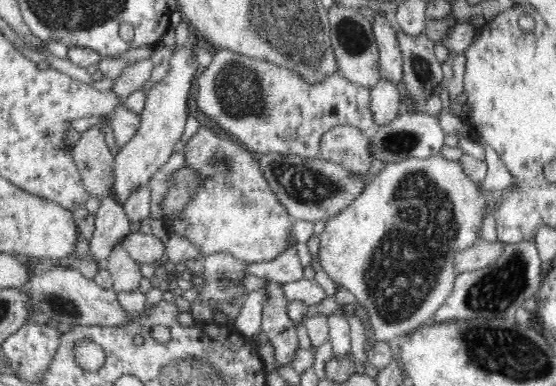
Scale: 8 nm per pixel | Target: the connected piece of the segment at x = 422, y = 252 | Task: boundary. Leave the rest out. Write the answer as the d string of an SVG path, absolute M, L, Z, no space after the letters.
M440 153L425 159L411 156L400 162L379 166L376 169L377 172L371 177L368 186L361 192L361 195L356 200L353 200L344 210L340 211L336 216L328 218L325 222L325 229L319 236L319 262L335 283L337 282L337 284L344 286L346 290L349 290L357 298L358 302L366 307L368 318L374 331L373 338L375 341L396 342L398 336L412 334L415 328L431 321L434 312L444 304L444 301L452 292L455 281L454 255L481 239L481 237L478 238L478 230L482 228L484 216L488 212L494 213L494 208L500 202L497 192L482 190L478 182L470 179L464 173L460 161L458 161L458 166L462 170L462 182L446 182L446 158Z

